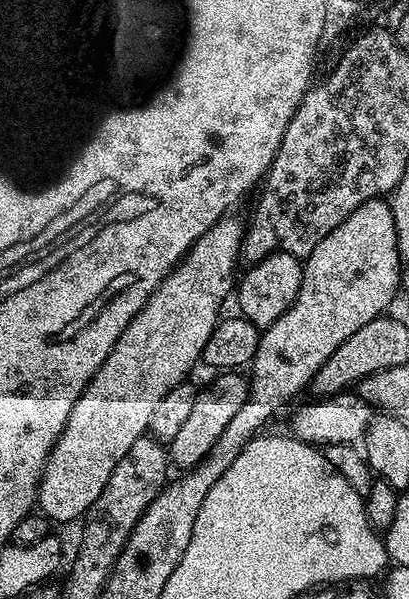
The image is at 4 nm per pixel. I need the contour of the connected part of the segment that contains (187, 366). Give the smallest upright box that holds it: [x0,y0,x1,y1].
[37,217,245,524]

